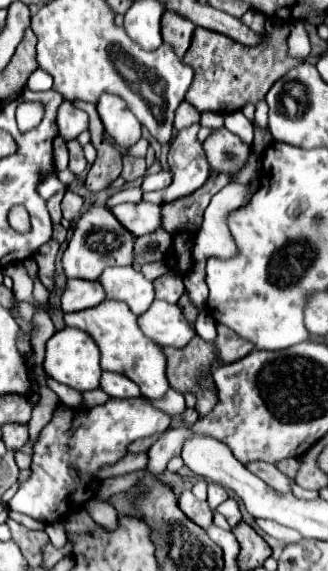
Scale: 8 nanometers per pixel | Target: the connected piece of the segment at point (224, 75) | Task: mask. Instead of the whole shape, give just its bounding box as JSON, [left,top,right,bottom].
[182,19,302,115]

